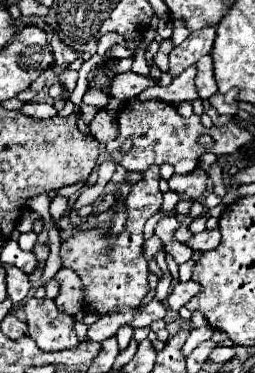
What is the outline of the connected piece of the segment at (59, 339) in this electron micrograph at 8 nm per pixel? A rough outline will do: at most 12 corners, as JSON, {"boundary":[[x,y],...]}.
{"boundary":[[28,298],[28,330],[40,350],[78,346],[74,318],[54,300]]}

